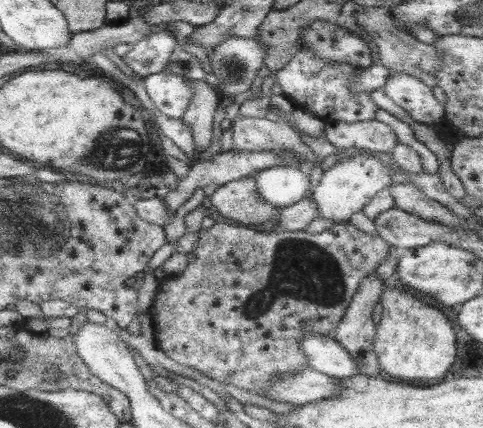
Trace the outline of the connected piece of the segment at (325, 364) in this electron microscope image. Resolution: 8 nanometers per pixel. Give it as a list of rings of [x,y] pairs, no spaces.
[[[317,332],[301,333],[301,349],[314,370],[337,379],[359,375],[356,363],[336,339]]]

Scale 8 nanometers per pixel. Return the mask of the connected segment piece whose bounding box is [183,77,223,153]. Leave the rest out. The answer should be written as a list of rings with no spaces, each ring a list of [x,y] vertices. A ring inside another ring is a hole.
[[[187,78],[194,87],[194,101],[188,109],[184,120],[192,127],[198,152],[204,152],[212,142],[214,112],[219,108],[223,98],[210,88],[208,81]]]

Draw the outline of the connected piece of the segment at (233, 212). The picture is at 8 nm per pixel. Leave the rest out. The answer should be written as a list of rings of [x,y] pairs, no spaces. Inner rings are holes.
[[[251,176],[219,185],[210,200],[219,214],[247,226],[279,218],[280,209],[263,199]]]

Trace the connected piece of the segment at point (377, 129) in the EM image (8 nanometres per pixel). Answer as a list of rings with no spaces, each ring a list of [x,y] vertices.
[[[372,119],[360,122],[332,122],[326,124],[326,140],[339,148],[364,148],[376,152],[393,152],[399,143],[396,133],[385,122]]]

